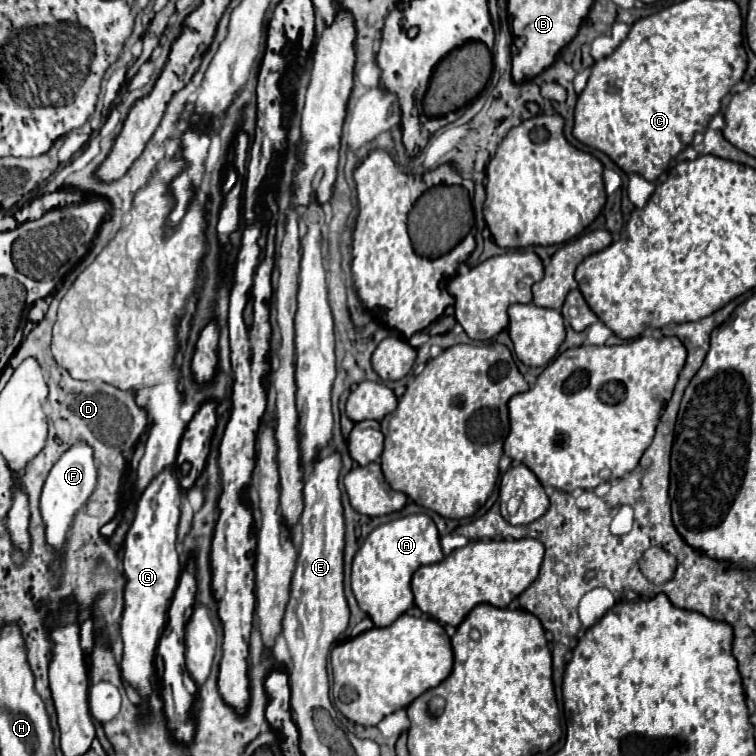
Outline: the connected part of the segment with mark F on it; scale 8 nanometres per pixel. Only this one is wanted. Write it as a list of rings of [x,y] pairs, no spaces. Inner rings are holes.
[[[77,441],[53,465],[53,469],[49,471],[49,477],[45,481],[43,493],[41,493],[41,515],[43,515],[43,521],[45,521],[47,545],[57,555],[63,551],[65,537],[67,537],[67,531],[73,523],[75,513],[87,503],[87,499],[93,493],[95,485],[97,485],[97,467],[95,467],[95,459],[93,459],[93,449],[87,443]]]

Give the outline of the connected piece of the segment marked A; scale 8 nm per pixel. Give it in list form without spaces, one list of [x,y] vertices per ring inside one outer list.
[[[413,513],[389,523],[379,525],[369,533],[365,543],[359,547],[353,559],[353,573],[351,573],[351,587],[359,607],[373,619],[375,627],[391,625],[399,615],[413,607],[413,593],[411,593],[411,577],[413,573],[431,563],[439,563],[441,543],[439,531],[433,519],[425,513]]]

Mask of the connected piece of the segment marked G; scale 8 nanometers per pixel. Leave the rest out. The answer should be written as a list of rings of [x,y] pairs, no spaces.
[[[175,467],[163,469],[147,489],[137,499],[135,519],[125,537],[123,573],[127,577],[125,585],[125,611],[121,619],[121,639],[123,639],[123,679],[129,681],[141,695],[143,705],[145,695],[151,695],[149,675],[153,673],[153,657],[157,649],[157,639],[161,637],[161,627],[165,627],[165,611],[169,609],[169,599],[173,597],[173,587],[177,587],[177,575],[181,575],[179,555],[175,551],[177,523],[181,505],[181,483],[175,475]]]

